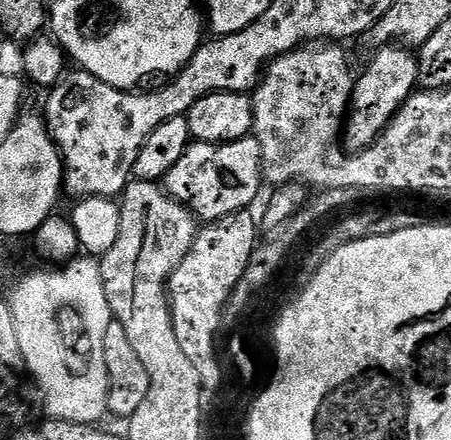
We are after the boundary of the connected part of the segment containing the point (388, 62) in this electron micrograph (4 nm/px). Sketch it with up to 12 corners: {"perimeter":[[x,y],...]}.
{"perimeter":[[383,45],[357,74],[347,150],[367,149],[419,88],[418,58]]}

